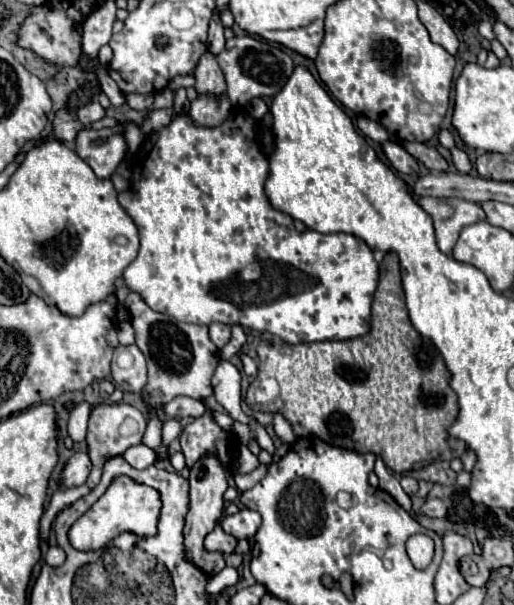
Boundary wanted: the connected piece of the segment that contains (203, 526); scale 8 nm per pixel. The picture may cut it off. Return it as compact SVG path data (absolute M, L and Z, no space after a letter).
M206 455L206 459L200 459L192 469L190 469L190 511L186 515L186 525L184 525L184 557L192 565L196 565L200 571L206 575L216 575L226 567L226 561L222 553L216 551L206 551L204 539L208 533L214 531L218 521L224 515L224 493L228 489L228 479L226 471L222 471L222 463L214 459L214 455Z

